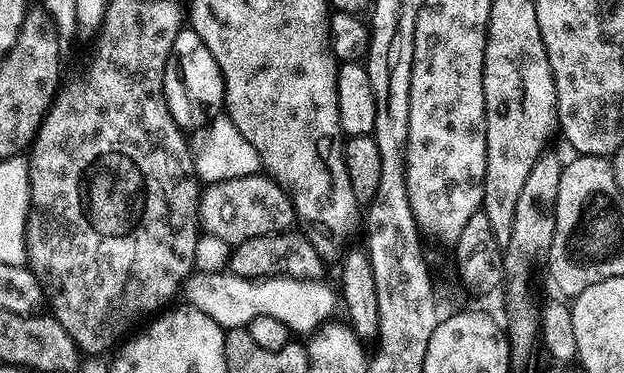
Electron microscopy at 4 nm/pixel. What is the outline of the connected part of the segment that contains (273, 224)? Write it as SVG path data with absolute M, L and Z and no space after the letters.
M265 174L206 184L200 192L198 218L203 233L223 239L231 246L252 238L271 236L274 232L287 231L293 225L290 223L296 220L290 195Z

